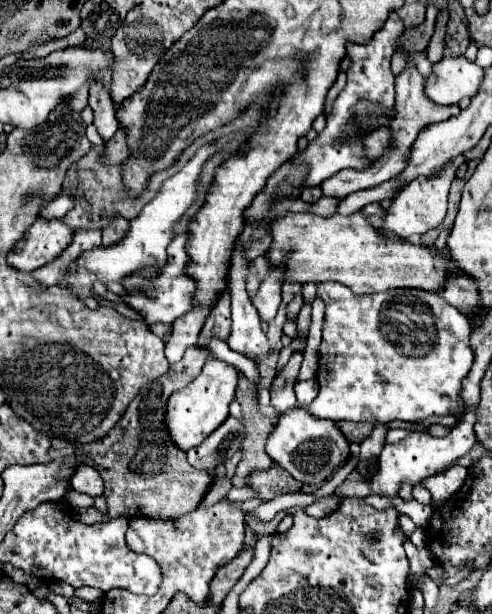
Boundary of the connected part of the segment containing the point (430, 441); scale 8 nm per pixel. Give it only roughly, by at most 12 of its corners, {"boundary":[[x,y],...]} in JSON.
{"boundary":[[476,408],[448,436],[386,444],[372,492],[398,494],[444,472],[476,444]]}

